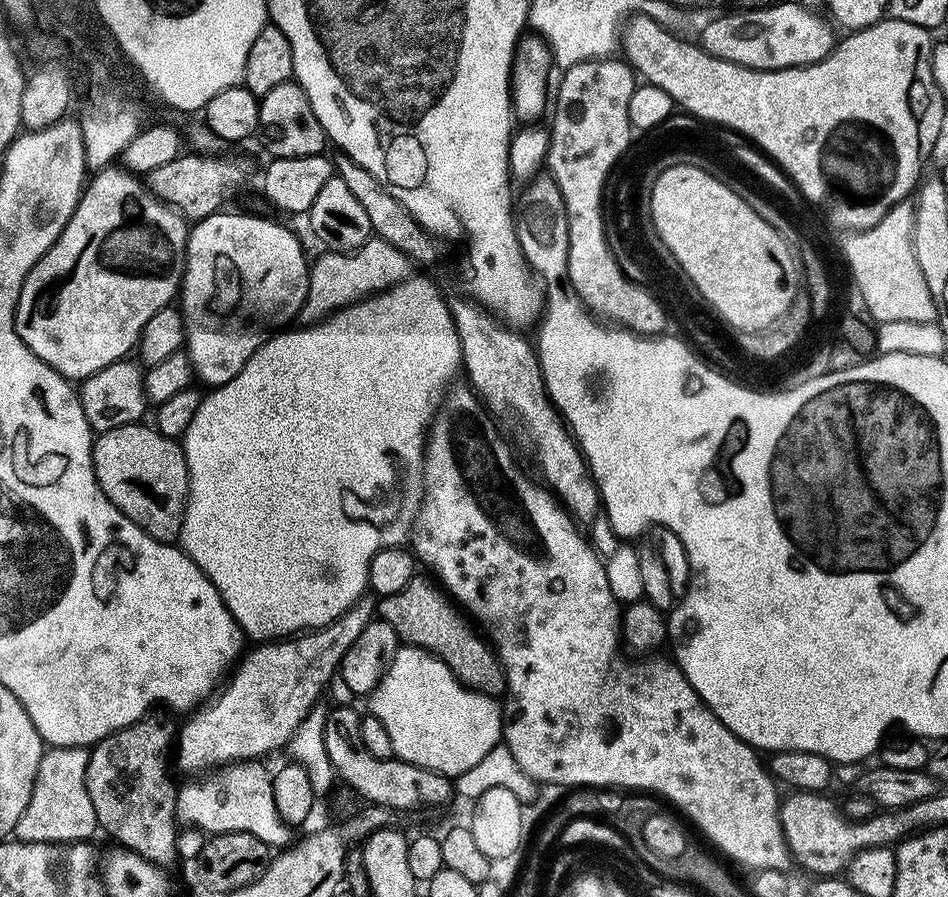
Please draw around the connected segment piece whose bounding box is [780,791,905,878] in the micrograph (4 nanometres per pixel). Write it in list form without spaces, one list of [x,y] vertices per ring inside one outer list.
[[[793,791],[791,795],[792,797],[789,800],[785,799],[780,805],[780,825],[788,843],[791,859],[795,863],[797,860],[806,871],[813,872],[816,878],[835,877],[847,869],[852,859],[859,852],[865,852],[868,848],[882,848],[895,845],[905,835],[904,824],[896,817],[899,815],[893,814],[891,811],[881,811],[881,816],[880,813],[873,814],[868,820],[849,820],[844,815],[841,805],[839,803],[835,804],[828,797],[828,794]]]

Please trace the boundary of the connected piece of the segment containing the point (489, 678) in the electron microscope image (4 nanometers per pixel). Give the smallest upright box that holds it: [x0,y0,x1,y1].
[379,574,506,697]

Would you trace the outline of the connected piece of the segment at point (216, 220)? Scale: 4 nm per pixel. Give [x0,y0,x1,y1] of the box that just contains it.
[178,211,310,386]

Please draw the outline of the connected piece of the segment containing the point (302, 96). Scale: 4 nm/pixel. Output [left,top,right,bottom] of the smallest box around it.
[258,79,329,158]

